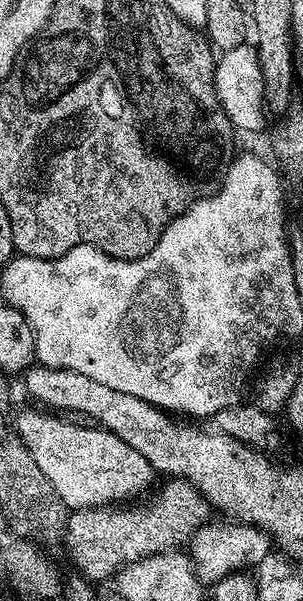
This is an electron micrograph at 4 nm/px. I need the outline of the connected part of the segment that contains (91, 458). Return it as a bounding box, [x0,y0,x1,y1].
[16,408,156,510]

